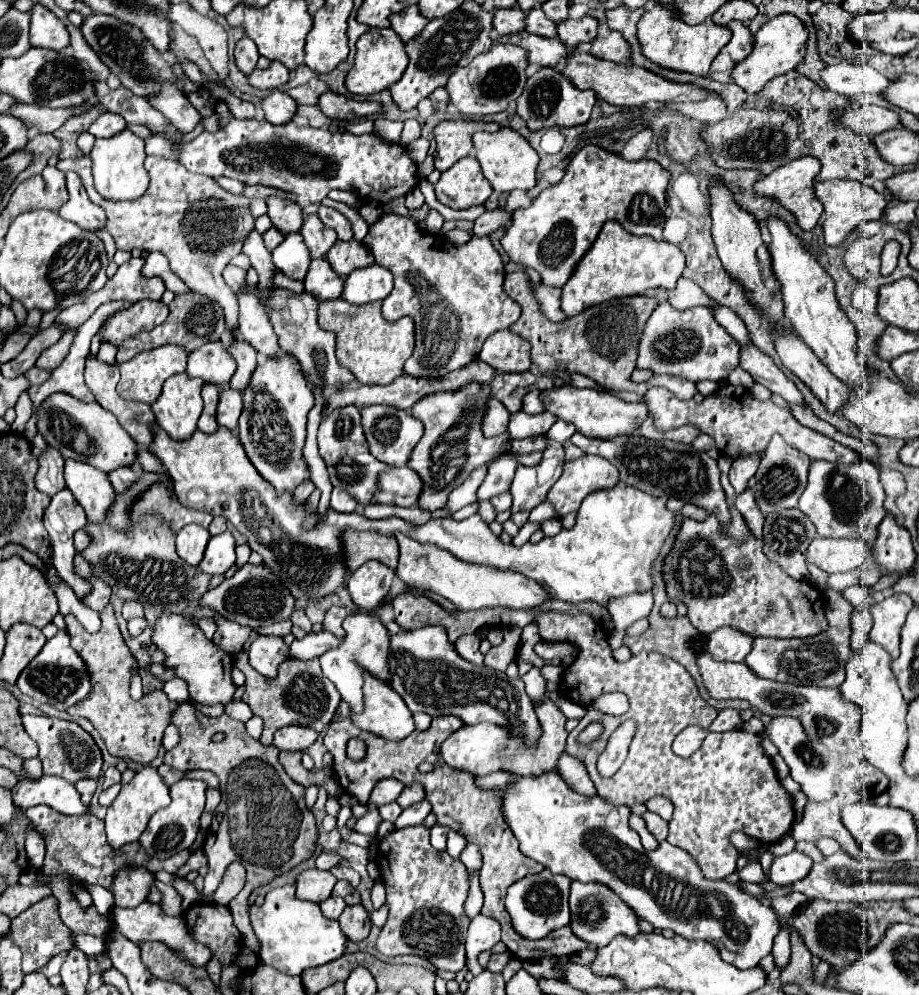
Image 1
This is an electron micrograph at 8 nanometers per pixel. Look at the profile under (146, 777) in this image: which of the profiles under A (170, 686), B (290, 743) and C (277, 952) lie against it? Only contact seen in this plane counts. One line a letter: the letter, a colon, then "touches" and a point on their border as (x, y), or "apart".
A: apart
B: apart
C: apart

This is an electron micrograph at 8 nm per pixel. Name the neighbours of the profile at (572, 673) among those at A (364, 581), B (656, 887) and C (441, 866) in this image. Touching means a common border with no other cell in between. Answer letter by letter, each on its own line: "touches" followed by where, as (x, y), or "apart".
A: apart
B: touches (693, 860)
C: apart

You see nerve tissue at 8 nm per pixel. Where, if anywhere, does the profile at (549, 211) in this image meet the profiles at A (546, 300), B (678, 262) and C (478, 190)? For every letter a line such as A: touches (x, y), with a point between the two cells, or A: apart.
A: touches (551, 285)
B: touches (598, 234)
C: apart

